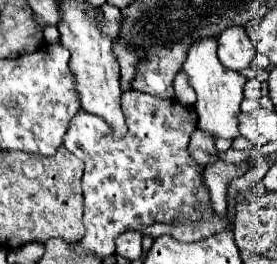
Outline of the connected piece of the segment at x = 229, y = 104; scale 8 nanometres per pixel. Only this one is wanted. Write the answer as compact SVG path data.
M215 39L197 41L187 51L187 61L183 63L183 71L189 75L189 83L197 93L195 111L199 115L199 127L211 133L213 137L225 137L225 139L239 137L237 113L239 113L239 103L243 99L243 85L247 79L237 71L231 71L221 65L217 57L217 41Z

